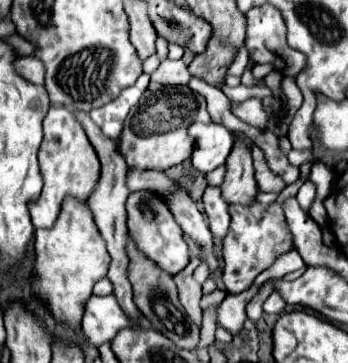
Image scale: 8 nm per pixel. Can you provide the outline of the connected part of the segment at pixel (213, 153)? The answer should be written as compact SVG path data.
M193 123L191 137L195 139L195 151L191 155L191 163L201 173L209 173L227 161L227 155L233 149L235 137L223 125L211 123Z

